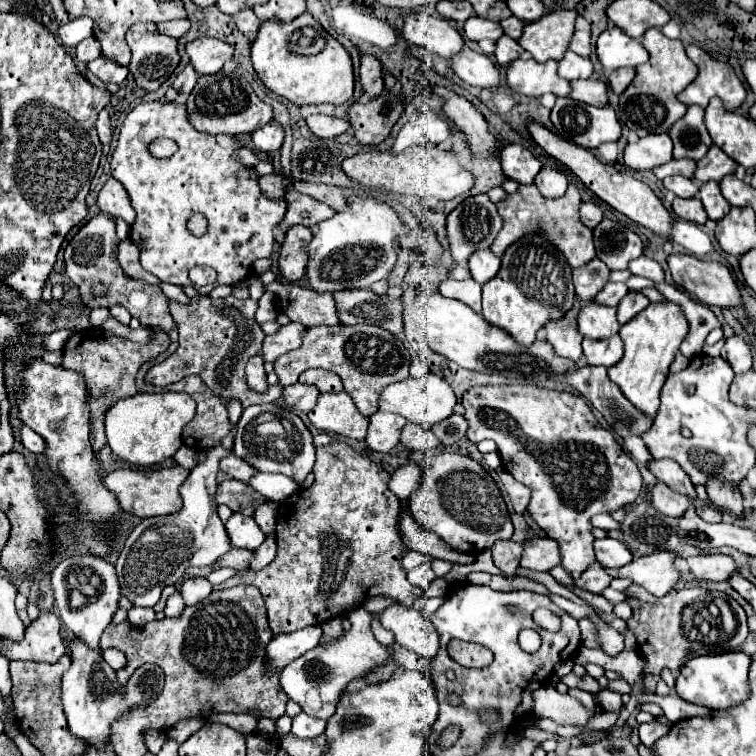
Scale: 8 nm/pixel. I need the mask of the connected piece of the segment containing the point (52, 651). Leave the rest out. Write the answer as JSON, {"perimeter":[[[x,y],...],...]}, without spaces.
{"perimeter":[[[41,611],[39,619],[25,629],[23,643],[5,643],[3,653],[7,659],[57,663],[67,653],[59,627],[59,619],[53,613]]]}

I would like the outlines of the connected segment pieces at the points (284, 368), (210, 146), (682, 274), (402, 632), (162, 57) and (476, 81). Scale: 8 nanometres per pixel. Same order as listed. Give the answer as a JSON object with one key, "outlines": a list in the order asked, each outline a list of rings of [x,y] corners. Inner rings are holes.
{"outlines":[[[[335,325],[335,327],[309,327],[303,333],[303,343],[299,349],[281,355],[275,361],[275,373],[279,377],[279,385],[287,387],[297,383],[297,377],[307,369],[327,369],[341,377],[345,391],[355,401],[355,407],[363,417],[371,417],[377,413],[377,397],[383,387],[403,381],[409,377],[411,357],[403,347],[401,339],[397,339],[391,331],[385,331],[377,325]]],[[[163,101],[141,103],[127,115],[119,133],[117,149],[113,151],[113,157],[111,157],[111,175],[125,187],[131,199],[131,207],[137,213],[137,219],[131,225],[129,237],[141,249],[141,265],[145,271],[153,273],[161,281],[187,287],[191,285],[187,277],[189,269],[195,265],[209,265],[217,271],[217,281],[207,287],[197,287],[201,295],[207,295],[217,285],[241,283],[243,279],[251,275],[253,271],[251,265],[255,259],[269,257],[273,253],[275,239],[271,235],[271,229],[283,219],[285,205],[281,199],[271,201],[261,195],[261,189],[257,185],[257,179],[259,179],[257,173],[233,159],[233,153],[239,147],[241,143],[237,139],[231,139],[225,135],[207,135],[193,129],[187,121],[185,105],[163,103]],[[159,137],[169,137],[177,141],[179,151],[169,159],[153,157],[149,151],[149,143]],[[195,213],[203,213],[207,217],[209,229],[203,237],[195,237],[187,229],[187,221]]],[[[669,255],[669,269],[673,281],[687,289],[705,305],[717,305],[721,309],[741,303],[739,289],[729,269],[719,261],[701,261],[693,255]]],[[[391,605],[385,611],[377,613],[377,619],[385,629],[393,631],[395,641],[401,647],[415,651],[429,661],[437,655],[439,635],[433,623],[423,613],[407,609],[403,605]]],[[[153,23],[133,25],[127,31],[127,45],[133,53],[129,71],[145,91],[157,91],[179,65],[177,39],[159,33]]],[[[465,47],[457,55],[453,55],[449,59],[449,63],[451,63],[453,73],[469,85],[475,85],[481,89],[499,85],[499,73],[497,73],[493,61],[483,53],[477,53],[477,51]]]]}

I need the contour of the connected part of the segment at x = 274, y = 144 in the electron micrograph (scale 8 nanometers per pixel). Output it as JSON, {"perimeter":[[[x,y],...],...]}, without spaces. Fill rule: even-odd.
{"perimeter":[[[271,121],[265,127],[251,133],[251,143],[253,143],[255,151],[259,151],[259,153],[273,153],[283,143],[283,127],[279,123]]]}

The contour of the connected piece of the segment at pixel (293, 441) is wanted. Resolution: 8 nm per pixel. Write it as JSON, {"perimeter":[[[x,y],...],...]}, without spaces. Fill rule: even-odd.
{"perimeter":[[[273,403],[251,405],[243,411],[235,429],[233,451],[237,457],[247,461],[257,471],[283,473],[299,485],[305,481],[305,477],[311,473],[315,465],[315,447],[309,429],[295,413],[279,409]]]}

